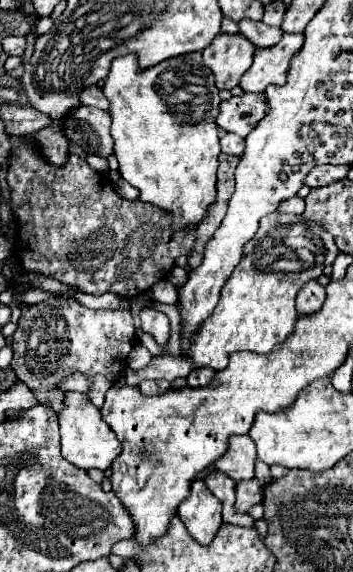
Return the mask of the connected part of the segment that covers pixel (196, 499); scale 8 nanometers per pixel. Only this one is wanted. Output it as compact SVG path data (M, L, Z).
M197 479L191 483L191 495L179 505L177 515L191 537L201 545L209 545L221 525L221 503L211 495L205 481Z

